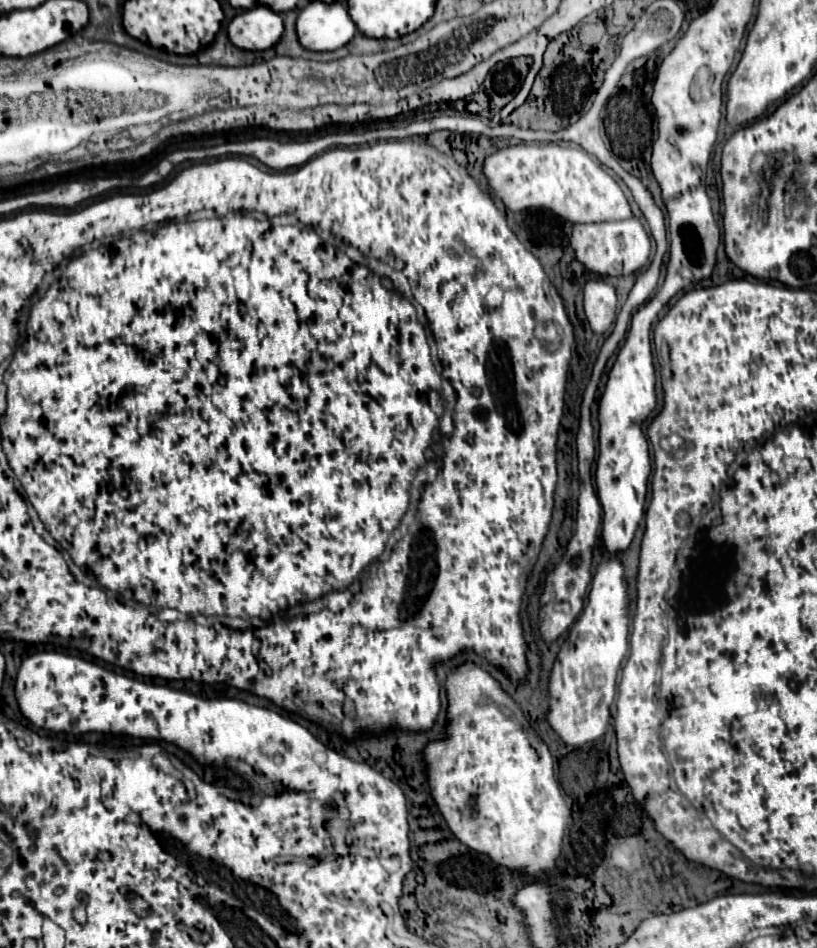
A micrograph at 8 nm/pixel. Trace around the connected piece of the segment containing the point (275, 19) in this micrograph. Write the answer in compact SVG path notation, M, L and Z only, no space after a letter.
M259 5L239 13L229 23L229 39L235 47L247 51L265 51L283 35L283 21L269 7Z

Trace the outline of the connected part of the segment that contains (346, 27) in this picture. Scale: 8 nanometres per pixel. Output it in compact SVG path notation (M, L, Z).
M309 1L297 17L297 37L305 49L335 51L347 45L357 33L343 3Z

